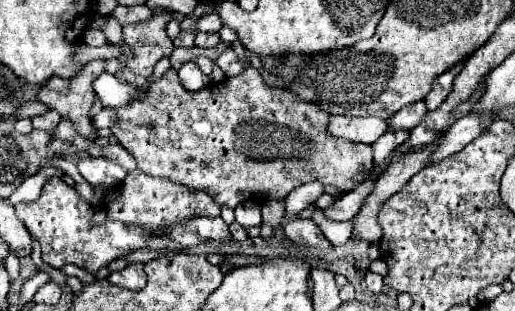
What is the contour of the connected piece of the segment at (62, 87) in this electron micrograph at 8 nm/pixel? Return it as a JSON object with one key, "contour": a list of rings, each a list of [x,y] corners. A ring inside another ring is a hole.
{"contour":[[[102,59],[90,61],[70,79],[50,77],[50,81],[38,93],[38,99],[46,107],[56,109],[62,117],[70,117],[78,133],[82,133],[86,139],[90,139],[90,133],[92,133],[90,109],[96,97],[92,83],[98,75],[104,73],[104,67],[106,67],[106,61]]]}

